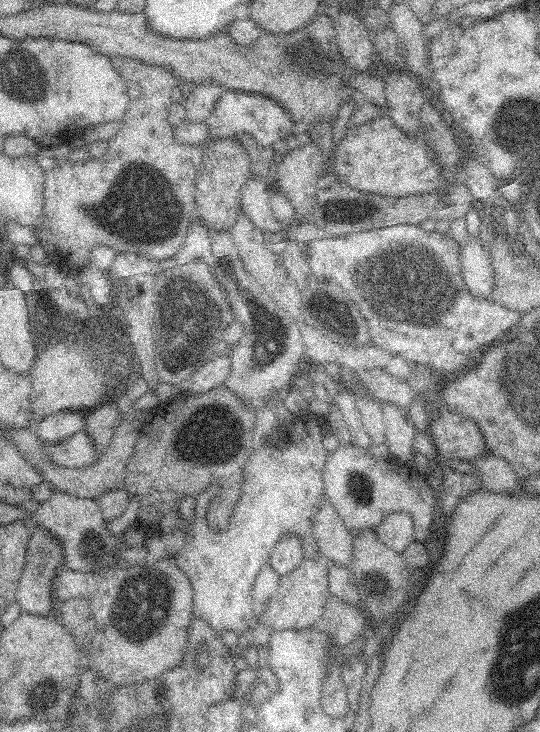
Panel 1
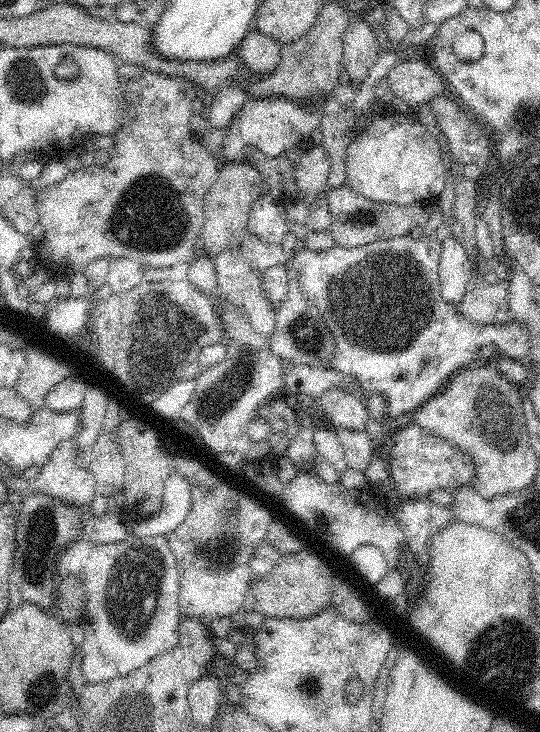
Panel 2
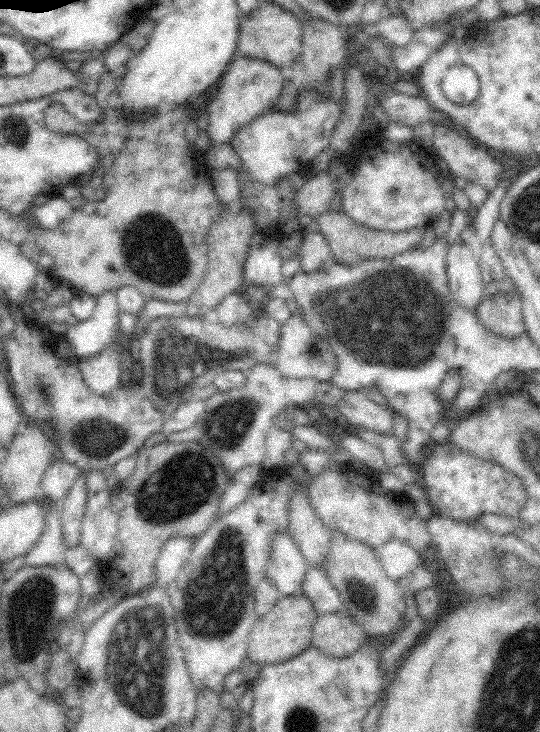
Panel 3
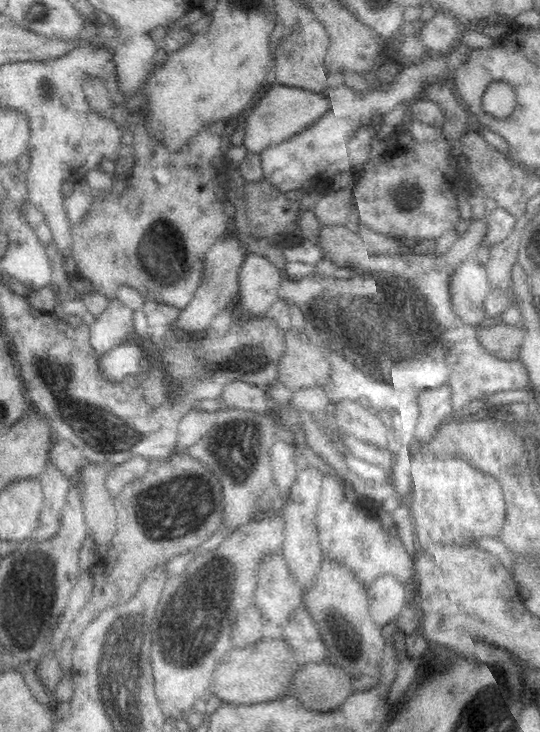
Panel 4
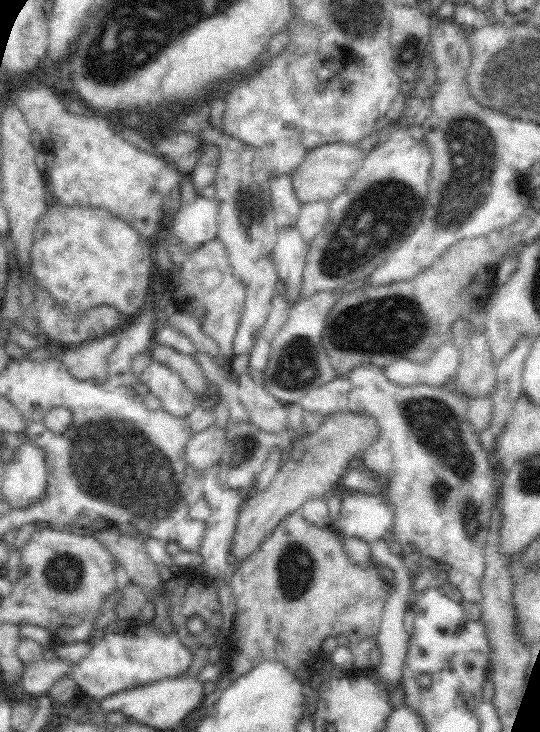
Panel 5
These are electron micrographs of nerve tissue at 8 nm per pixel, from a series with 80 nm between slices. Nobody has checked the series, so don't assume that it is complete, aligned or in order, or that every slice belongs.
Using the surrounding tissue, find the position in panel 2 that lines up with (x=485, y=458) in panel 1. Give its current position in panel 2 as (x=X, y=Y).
(x=448, y=481)

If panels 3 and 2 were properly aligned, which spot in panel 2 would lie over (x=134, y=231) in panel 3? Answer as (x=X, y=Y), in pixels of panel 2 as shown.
(x=132, y=194)

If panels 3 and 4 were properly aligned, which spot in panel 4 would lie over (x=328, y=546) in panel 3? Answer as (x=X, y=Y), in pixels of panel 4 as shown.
(x=325, y=590)

